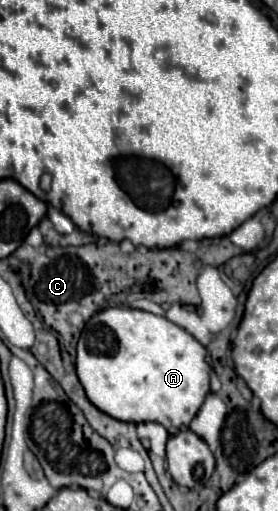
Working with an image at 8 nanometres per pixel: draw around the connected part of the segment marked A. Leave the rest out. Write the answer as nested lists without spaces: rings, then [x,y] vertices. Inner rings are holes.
[[[103,309],[93,315],[91,337],[85,339],[87,353],[77,353],[77,375],[93,405],[105,415],[125,423],[157,421],[169,433],[177,433],[181,427],[189,427],[191,419],[201,409],[211,387],[211,367],[205,361],[207,349],[183,327],[169,319],[143,311],[143,309]]]

